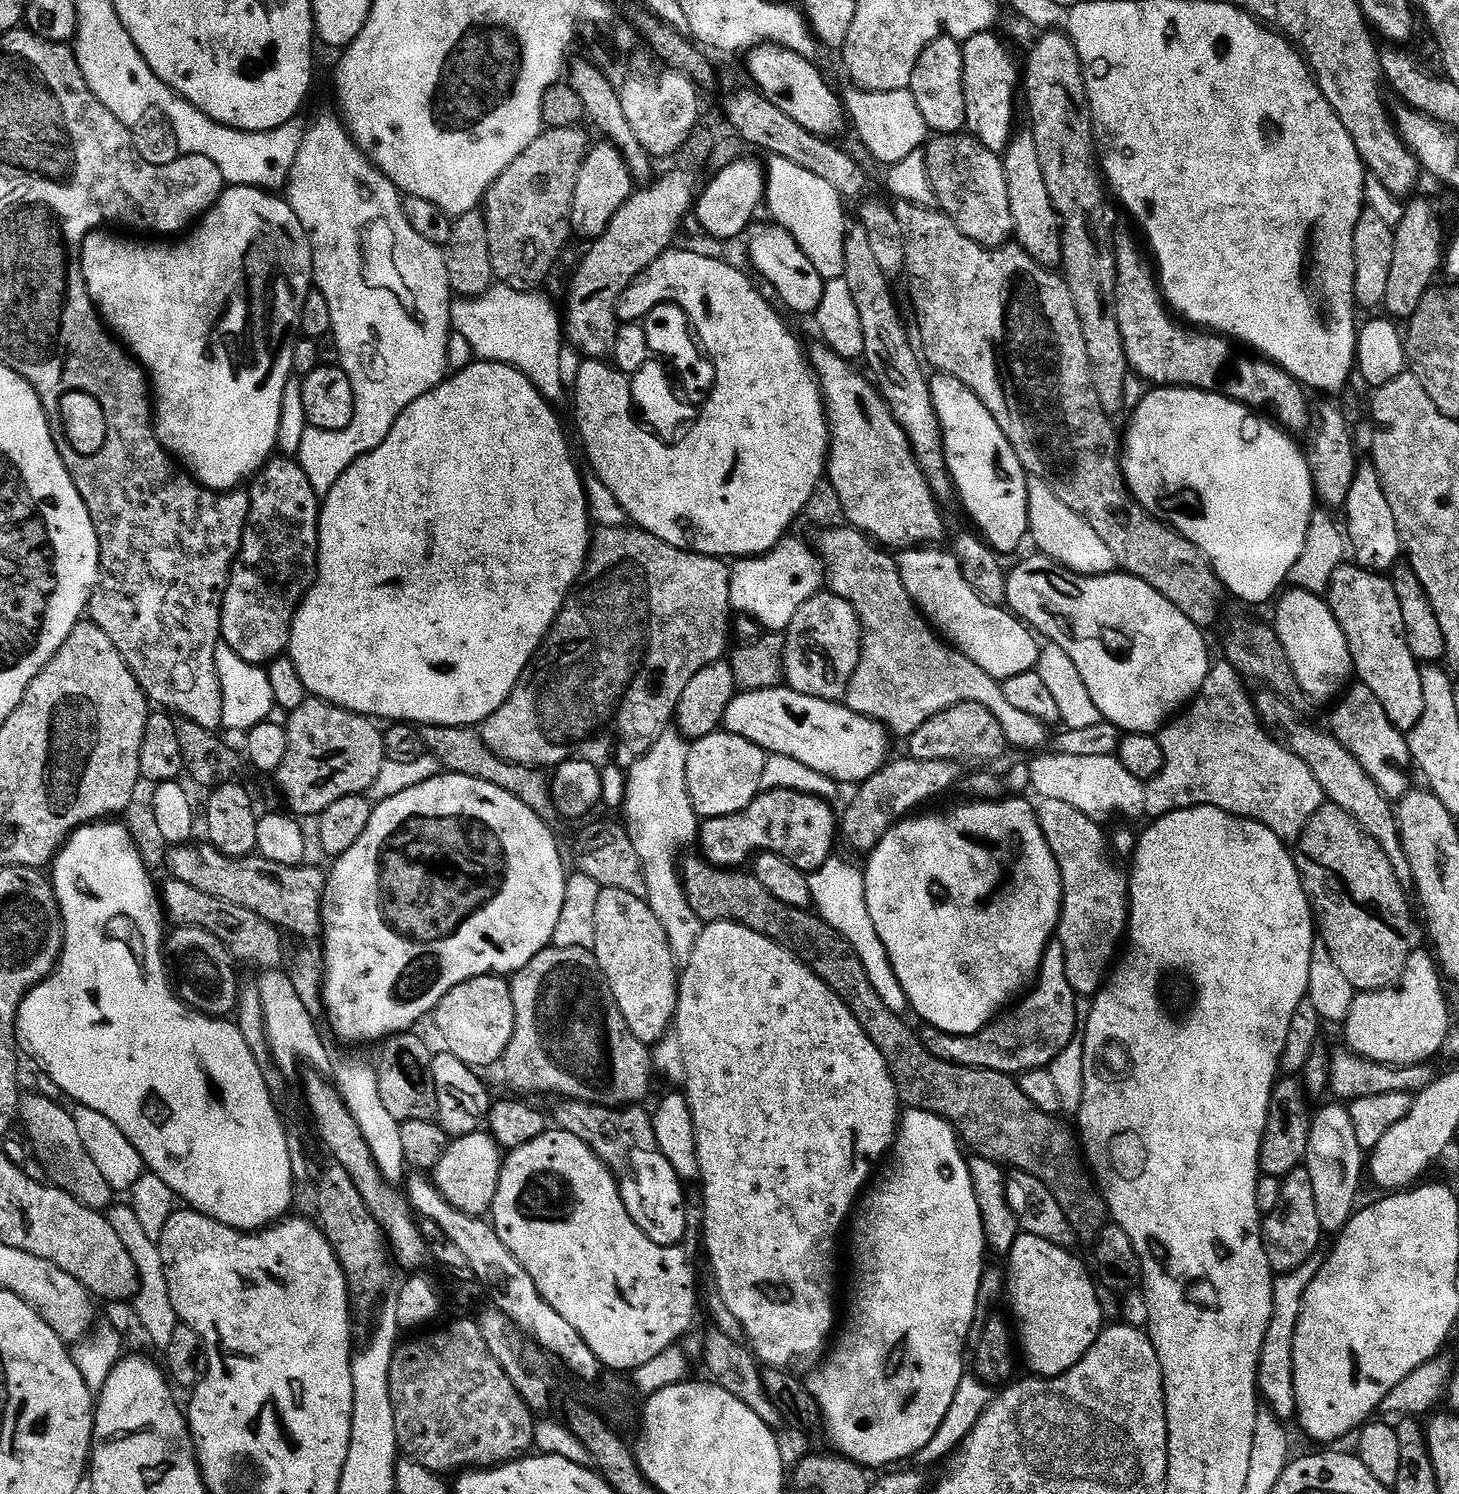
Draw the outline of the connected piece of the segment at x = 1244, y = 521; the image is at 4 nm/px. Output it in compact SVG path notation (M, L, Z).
M1153 387L1145 391L1144 397L1140 399L1140 405L1131 409L1130 416L1132 421L1128 424L1128 433L1123 433L1122 436L1122 467L1124 480L1135 500L1147 512L1154 514L1157 520L1164 521L1181 536L1186 537L1212 565L1221 584L1231 595L1233 592L1238 599L1245 600L1248 604L1260 604L1263 600L1270 599L1272 595L1275 597L1285 587L1291 568L1304 553L1307 532L1311 528L1311 518L1318 508L1316 491L1312 485L1312 471L1308 465L1305 449L1303 447L1300 449L1292 441L1295 439L1267 415L1249 408L1247 404L1239 404L1228 396L1222 396L1219 392L1204 392L1201 388Z

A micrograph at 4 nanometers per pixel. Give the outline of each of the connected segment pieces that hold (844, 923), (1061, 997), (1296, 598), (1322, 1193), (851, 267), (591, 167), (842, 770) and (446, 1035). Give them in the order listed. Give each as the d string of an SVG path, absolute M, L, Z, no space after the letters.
M829 858L808 876L815 911L850 942L862 966L866 966L866 975L870 977L874 990L878 990L878 998L882 998L882 1002L886 1002L894 1014L904 1016L910 1008L908 995L906 990L902 990L902 982L898 982L898 974L894 974L894 966L886 954L886 946L882 946L882 938L878 938L878 930L874 930L874 921L866 906L863 871L859 867L855 868L848 860L836 859Z
M1053 938L1044 949L1040 975L1015 1007L997 1015L982 1031L969 1036L950 1036L937 1028L925 1027L922 1039L925 1046L938 1058L953 1060L955 1064L967 1068L1004 1072L1007 1076L1016 1078L1019 1077L1019 1072L1032 1072L1035 1068L1047 1069L1054 1062L1054 1058L1058 1058L1058 1054L1062 1054L1062 1050L1066 1050L1066 1046L1077 1037L1076 1003L1076 991L1066 978L1064 947L1060 939Z
M1298 587L1287 589L1279 600L1272 624L1290 659L1291 670L1301 693L1318 702L1334 700L1347 689L1355 668L1346 636L1334 618L1332 608L1321 595Z
M1340 1102L1331 1103L1313 1115L1306 1167L1310 1179L1314 1181L1314 1199L1318 1205L1320 1227L1325 1233L1339 1234L1352 1219L1357 1207L1360 1175L1363 1177L1366 1172L1366 1150L1358 1146L1354 1122L1350 1122L1347 1107Z
M858 222L847 229L843 272L862 323L863 363L868 363L867 371L871 379L894 414L898 426L902 426L908 436L912 453L937 501L953 499L956 496L956 484L946 462L944 435L938 422L938 414L934 410L929 373L924 373L921 353L910 342L892 294L891 281L884 276L871 251L866 230Z
M593 143L586 158L576 169L576 185L572 195L572 218L570 232L573 237L581 236L585 242L591 242L604 233L610 226L610 218L626 206L632 197L634 181L622 154L610 143Z
M787 686L753 692L741 691L730 702L730 706L726 706L722 728L723 731L738 738L746 738L746 742L754 742L773 756L794 758L797 762L810 766L810 770L818 770L818 774L826 774L841 785L861 785L890 760L888 754L890 733L884 725L850 710L843 702L819 700L813 696L798 694Z
M479 976L473 980L462 982L451 988L438 1002L434 1013L436 1028L444 1039L443 1047L454 1054L454 1058L462 1058L471 1068L484 1070L487 1064L503 1061L506 1046L514 1032L514 1004L512 1002L512 985L503 976Z

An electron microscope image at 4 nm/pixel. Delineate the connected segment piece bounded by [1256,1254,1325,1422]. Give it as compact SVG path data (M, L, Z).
M1317 1254L1311 1256L1302 1266L1285 1272L1275 1277L1272 1285L1272 1297L1274 1298L1274 1310L1270 1318L1270 1326L1266 1330L1266 1338L1262 1342L1262 1354L1256 1382L1258 1396L1266 1403L1267 1411L1273 1412L1281 1422L1288 1422L1296 1415L1296 1395L1294 1394L1294 1334L1298 1330L1298 1318L1302 1310L1302 1302L1310 1282L1320 1272L1325 1257Z

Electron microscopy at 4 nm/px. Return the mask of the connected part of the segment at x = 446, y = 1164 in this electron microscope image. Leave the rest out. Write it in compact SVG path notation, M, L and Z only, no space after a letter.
M481 1130L455 1137L449 1143L446 1154L442 1154L442 1162L438 1162L434 1170L434 1179L450 1206L471 1216L487 1217L492 1211L492 1203L498 1190L501 1167L500 1145L487 1131Z

